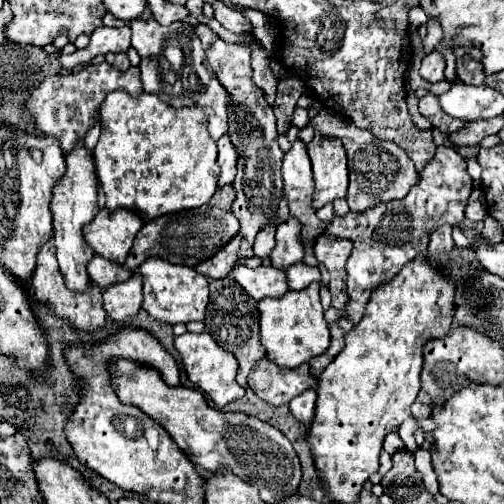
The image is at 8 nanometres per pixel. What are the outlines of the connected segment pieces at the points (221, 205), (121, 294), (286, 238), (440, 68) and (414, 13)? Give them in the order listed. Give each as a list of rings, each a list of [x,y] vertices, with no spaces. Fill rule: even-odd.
[[[225,186],[215,192],[215,196],[203,204],[201,208],[189,212],[175,212],[169,216],[159,216],[157,220],[149,220],[137,234],[133,248],[123,264],[123,268],[137,270],[147,258],[161,258],[171,264],[197,266],[199,262],[211,258],[221,246],[225,246],[239,230],[237,218],[231,214],[231,202],[235,198],[233,186]]]
[[[137,272],[127,282],[113,284],[103,292],[103,306],[111,320],[123,322],[127,318],[135,318],[141,312],[143,302],[143,282]]]
[[[287,218],[283,224],[277,226],[275,234],[275,248],[271,252],[271,266],[279,270],[287,270],[289,266],[303,260],[303,246],[299,242],[299,222],[295,218]]]
[[[431,52],[431,54],[425,54],[425,58],[421,60],[421,76],[429,82],[439,82],[439,80],[445,80],[443,72],[445,72],[445,60],[439,52]]]
[[[415,6],[415,8],[411,8],[411,12],[408,14],[409,18],[409,35],[415,28],[419,28],[421,24],[425,24],[427,22],[427,16],[425,16],[425,12],[421,12],[421,6]]]

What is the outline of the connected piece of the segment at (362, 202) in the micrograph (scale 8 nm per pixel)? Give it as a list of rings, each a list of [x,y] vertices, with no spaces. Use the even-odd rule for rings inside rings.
[[[325,110],[323,114],[317,114],[307,122],[307,126],[299,132],[303,142],[309,142],[315,136],[315,130],[331,138],[339,138],[343,142],[343,148],[349,158],[349,192],[347,202],[351,210],[367,210],[373,202],[389,202],[395,198],[403,198],[409,194],[409,188],[413,188],[419,180],[419,172],[415,170],[413,162],[407,158],[407,154],[393,142],[379,140],[377,136],[369,134],[367,130],[357,128],[351,120],[345,120],[345,116],[337,116],[331,110]]]

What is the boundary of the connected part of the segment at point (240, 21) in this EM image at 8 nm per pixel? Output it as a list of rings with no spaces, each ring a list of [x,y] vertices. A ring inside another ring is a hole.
[[[215,2],[215,18],[221,22],[223,28],[231,30],[231,32],[253,32],[253,26],[247,18],[243,18],[241,12],[235,12],[231,8],[227,8],[223,2]]]

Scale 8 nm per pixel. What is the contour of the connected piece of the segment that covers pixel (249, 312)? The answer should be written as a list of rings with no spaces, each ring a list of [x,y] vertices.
[[[231,278],[223,280],[211,280],[211,300],[207,308],[207,318],[205,318],[207,332],[213,336],[213,340],[227,352],[231,352],[237,362],[239,362],[239,374],[237,382],[247,388],[247,376],[251,368],[265,356],[265,348],[259,342],[259,310],[257,302]]]

